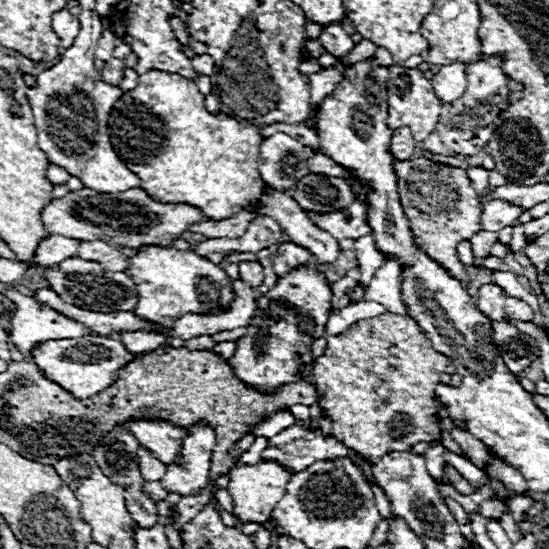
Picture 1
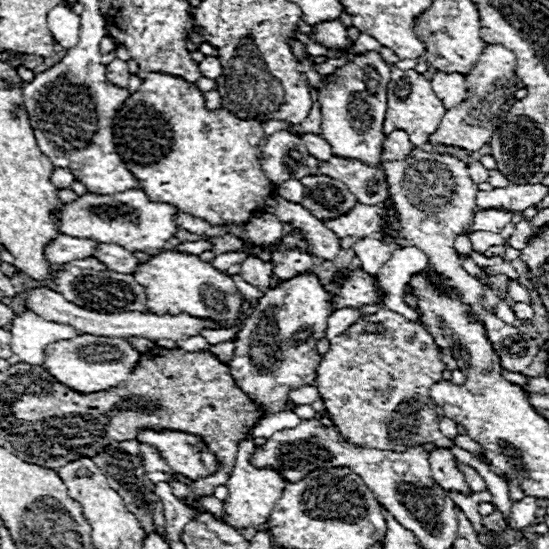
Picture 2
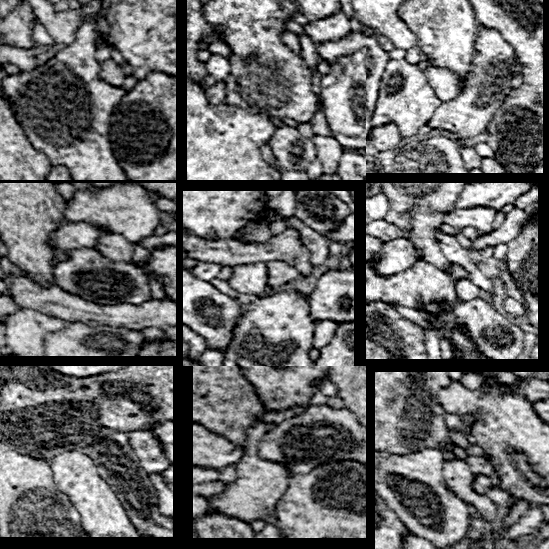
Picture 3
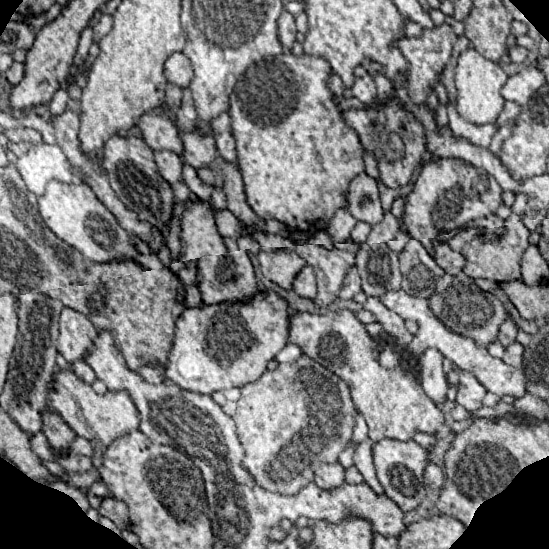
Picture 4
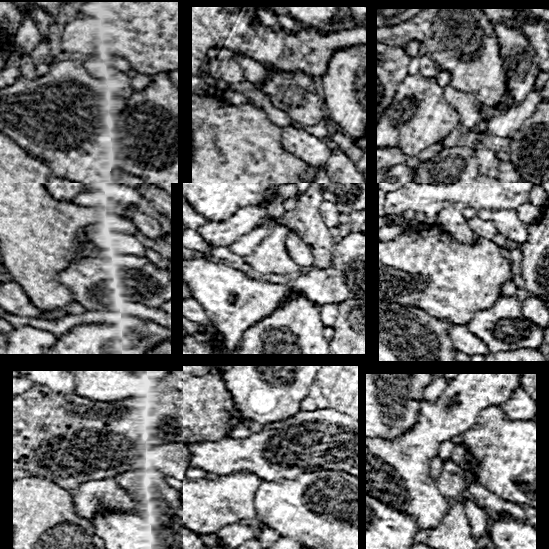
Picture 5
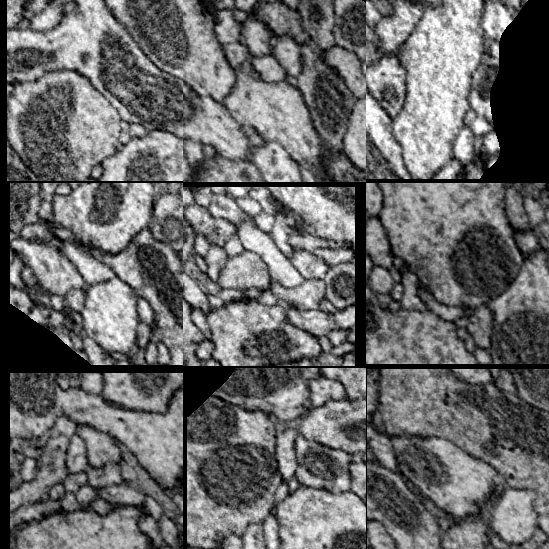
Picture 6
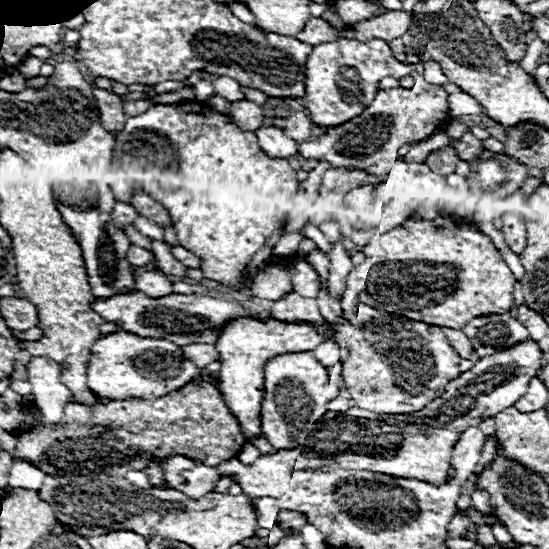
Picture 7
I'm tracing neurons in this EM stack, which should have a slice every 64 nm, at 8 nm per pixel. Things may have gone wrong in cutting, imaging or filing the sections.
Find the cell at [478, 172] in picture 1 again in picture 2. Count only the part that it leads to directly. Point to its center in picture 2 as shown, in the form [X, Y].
[477, 172]

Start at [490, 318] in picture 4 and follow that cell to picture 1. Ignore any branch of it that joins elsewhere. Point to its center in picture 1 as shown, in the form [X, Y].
[439, 200]

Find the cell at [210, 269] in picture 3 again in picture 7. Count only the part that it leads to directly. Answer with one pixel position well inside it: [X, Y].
[170, 266]

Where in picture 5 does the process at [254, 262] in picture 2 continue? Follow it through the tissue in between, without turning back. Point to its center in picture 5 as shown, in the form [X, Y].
[270, 257]

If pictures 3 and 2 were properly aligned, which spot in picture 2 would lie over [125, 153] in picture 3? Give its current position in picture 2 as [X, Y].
[132, 156]

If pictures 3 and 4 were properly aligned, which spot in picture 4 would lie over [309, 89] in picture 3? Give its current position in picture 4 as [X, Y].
[413, 165]

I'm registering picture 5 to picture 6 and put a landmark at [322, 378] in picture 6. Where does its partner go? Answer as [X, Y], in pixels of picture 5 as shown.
[523, 415]

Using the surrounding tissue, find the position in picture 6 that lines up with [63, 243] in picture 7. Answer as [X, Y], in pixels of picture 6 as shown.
[422, 59]

